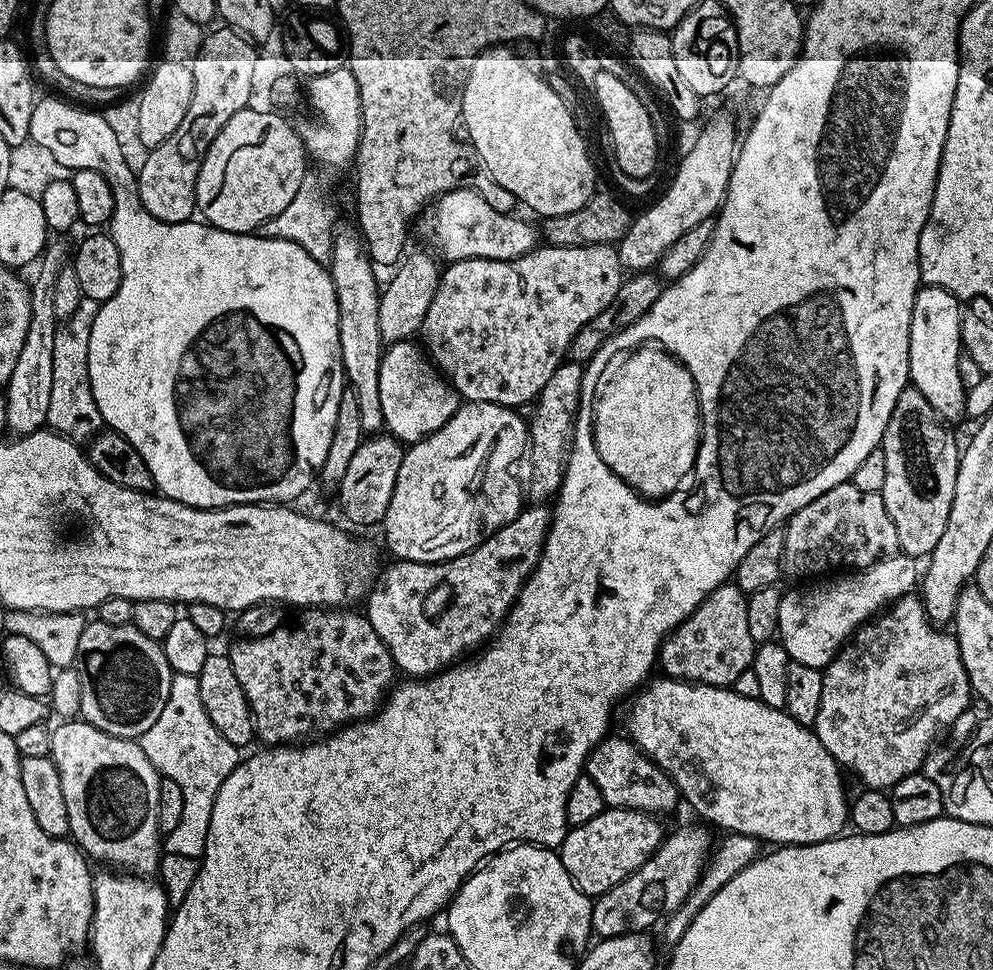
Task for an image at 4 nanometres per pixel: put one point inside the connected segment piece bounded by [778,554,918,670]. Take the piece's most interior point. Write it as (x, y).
(815, 623)

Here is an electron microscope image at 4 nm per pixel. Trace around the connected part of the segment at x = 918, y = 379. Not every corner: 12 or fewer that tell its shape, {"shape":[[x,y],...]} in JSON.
{"shape":[[921,287],[908,379],[945,422],[964,416],[961,301]]}

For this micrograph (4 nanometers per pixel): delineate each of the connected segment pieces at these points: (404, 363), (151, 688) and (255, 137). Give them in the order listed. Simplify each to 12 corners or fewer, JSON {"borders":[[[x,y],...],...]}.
{"borders":[[[419,343],[387,345],[385,429],[411,446],[462,398]],[[88,622],[75,663],[80,716],[139,738],[174,673],[131,622]],[[256,106],[218,130],[196,207],[263,229],[309,175],[304,136]]]}

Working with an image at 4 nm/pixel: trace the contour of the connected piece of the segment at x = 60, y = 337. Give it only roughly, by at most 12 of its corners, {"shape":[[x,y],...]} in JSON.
{"shape":[[97,307],[57,327],[47,427],[77,442],[105,427],[90,386]]}

